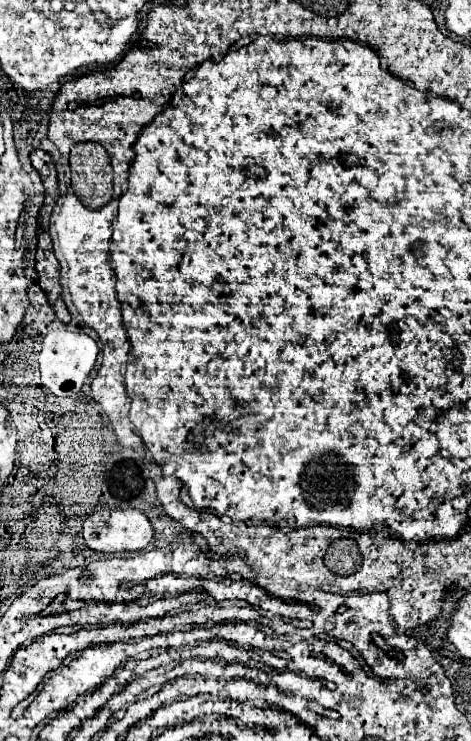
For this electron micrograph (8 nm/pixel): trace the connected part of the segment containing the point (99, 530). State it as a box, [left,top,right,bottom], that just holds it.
[83,508,153,554]

